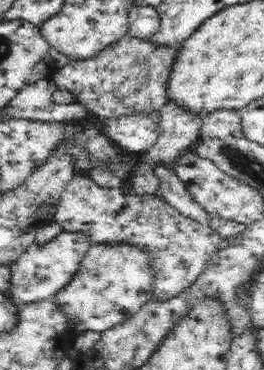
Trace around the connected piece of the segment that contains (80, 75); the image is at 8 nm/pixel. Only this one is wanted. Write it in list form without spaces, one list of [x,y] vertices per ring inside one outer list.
[[[129,33],[122,35],[119,39],[109,43],[103,49],[97,50],[91,57],[72,59],[69,63],[66,63],[63,67],[60,67],[59,71],[53,75],[53,79],[56,82],[56,88],[60,90],[65,89],[74,96],[76,102],[85,103],[91,110],[92,116],[107,119],[107,117],[113,117],[115,115],[131,115],[141,110],[160,110],[167,101],[170,99],[169,90],[169,79],[175,65],[175,61],[179,57],[180,46],[178,44],[159,44],[155,43],[150,38],[138,38]]]

